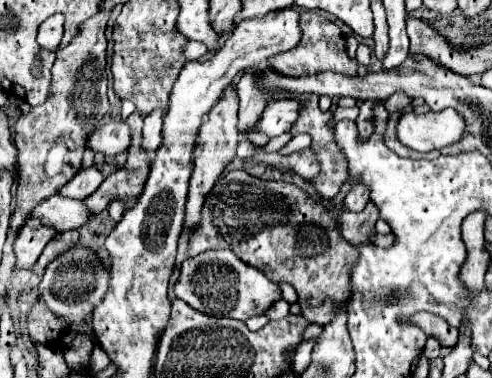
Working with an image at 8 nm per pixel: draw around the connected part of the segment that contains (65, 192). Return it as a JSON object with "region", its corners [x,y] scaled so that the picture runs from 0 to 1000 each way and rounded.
{"region":[[[177,442],[165,447],[128,500],[124,516],[128,521],[144,521],[144,526],[177,526],[185,511],[197,505],[197,495],[209,484],[209,458],[197,442]]]}

